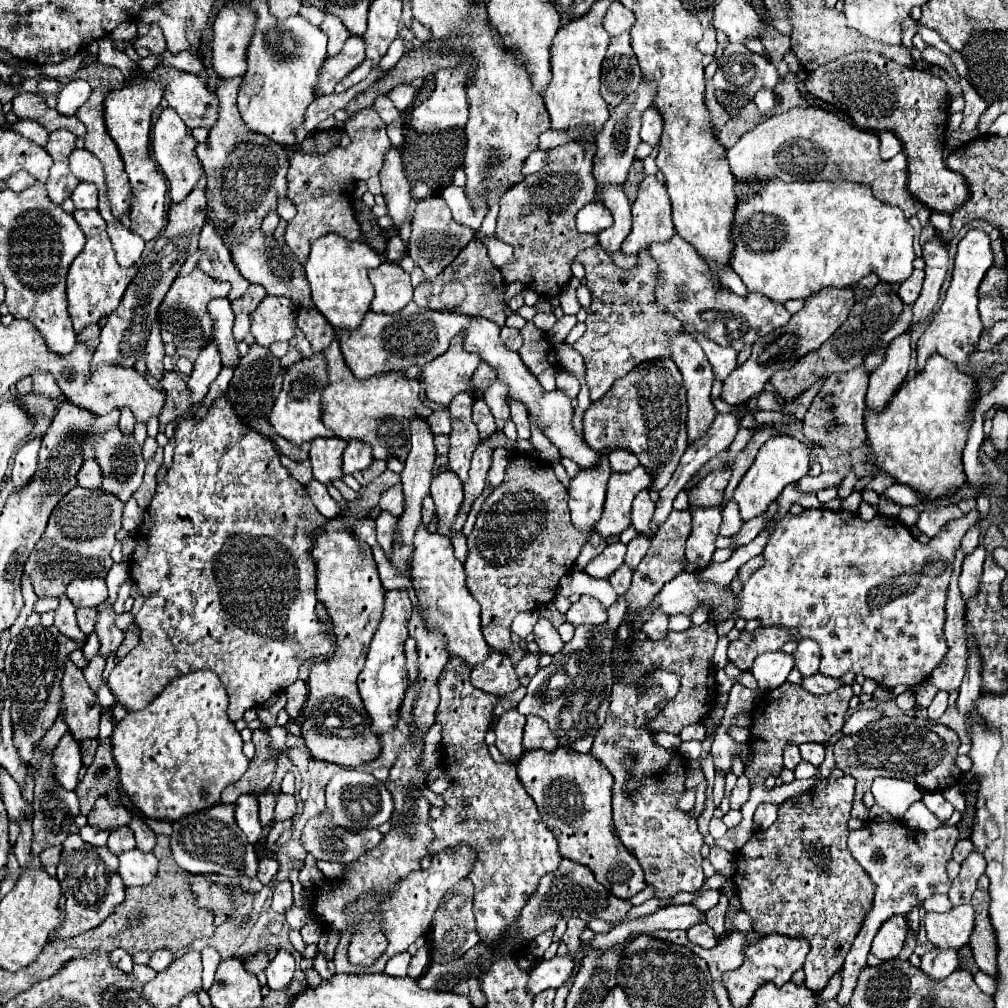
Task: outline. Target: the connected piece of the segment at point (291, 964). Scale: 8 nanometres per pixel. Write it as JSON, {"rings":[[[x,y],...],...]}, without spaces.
{"rings":[[[278,950],[276,958],[266,968],[270,990],[276,990],[276,992],[286,990],[294,980],[294,972],[296,972],[294,956],[290,952],[286,952],[286,950]]]}

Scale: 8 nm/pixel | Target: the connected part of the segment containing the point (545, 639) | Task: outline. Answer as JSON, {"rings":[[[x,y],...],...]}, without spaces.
{"rings":[[[540,616],[540,620],[538,620],[538,624],[534,626],[534,634],[536,634],[536,642],[538,642],[540,650],[546,652],[546,654],[552,654],[552,656],[554,656],[554,654],[560,652],[560,648],[564,646],[558,630],[552,626],[550,620],[546,620],[546,618],[542,618],[542,616]]]}

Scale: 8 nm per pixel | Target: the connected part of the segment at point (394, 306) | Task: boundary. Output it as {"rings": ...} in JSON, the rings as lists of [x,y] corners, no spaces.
{"rings":[[[382,262],[368,276],[376,288],[376,298],[372,300],[374,312],[394,314],[412,300],[410,274],[406,274],[398,264]]]}

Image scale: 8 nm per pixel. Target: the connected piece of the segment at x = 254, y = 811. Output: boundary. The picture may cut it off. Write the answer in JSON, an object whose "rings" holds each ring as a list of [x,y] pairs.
{"rings":[[[242,794],[236,800],[234,818],[242,832],[248,836],[250,844],[256,844],[264,836],[264,828],[258,820],[258,796],[256,794]]]}

